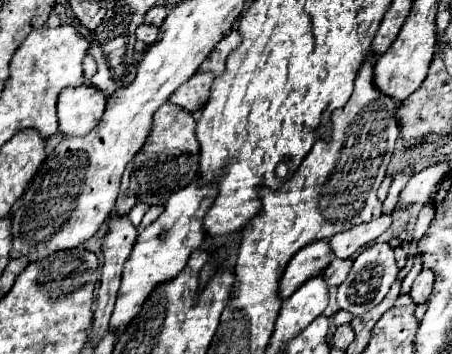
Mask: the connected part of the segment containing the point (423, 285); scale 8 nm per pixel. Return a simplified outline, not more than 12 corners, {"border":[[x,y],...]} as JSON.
{"border":[[433,271],[417,275],[411,293],[415,303],[429,299],[433,287]]}

